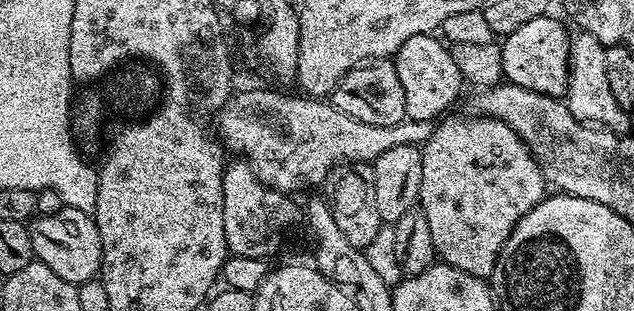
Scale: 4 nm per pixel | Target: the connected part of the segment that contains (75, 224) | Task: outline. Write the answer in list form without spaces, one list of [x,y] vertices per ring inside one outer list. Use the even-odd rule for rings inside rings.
[[[63,206],[57,213],[39,215],[30,220],[29,226],[36,260],[49,265],[57,277],[65,277],[65,281],[78,285],[98,276],[103,256],[101,233],[86,210]]]

